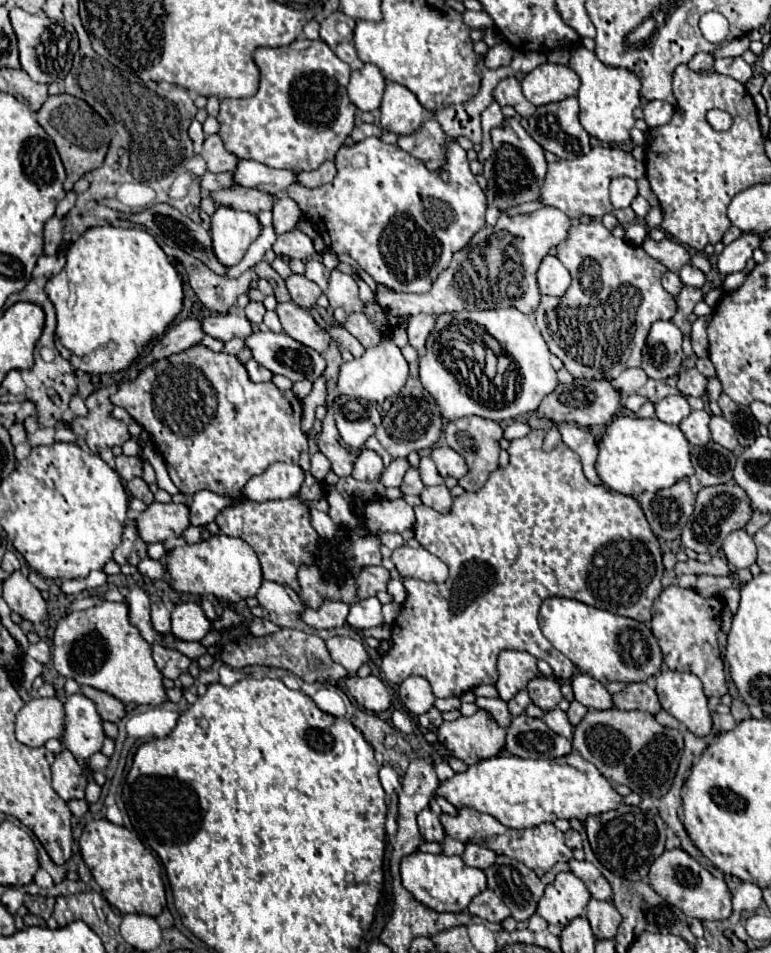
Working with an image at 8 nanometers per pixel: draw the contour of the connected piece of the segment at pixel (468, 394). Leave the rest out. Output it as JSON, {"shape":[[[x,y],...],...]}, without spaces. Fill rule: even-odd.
{"shape":[[[514,307],[470,313],[466,311],[444,313],[438,317],[436,327],[432,329],[426,341],[426,355],[420,357],[420,379],[424,389],[440,407],[440,413],[446,421],[454,421],[464,415],[480,415],[500,423],[536,411],[538,403],[542,403],[542,399],[550,395],[550,391],[554,391],[558,379],[556,369],[550,365],[550,357],[552,353],[546,341],[542,339],[538,327],[530,321],[528,329],[528,317]],[[478,327],[490,333],[500,343],[504,353],[512,359],[512,365],[508,365],[508,371],[502,375],[498,385],[480,385],[472,369],[474,367],[472,359],[462,365],[462,359],[468,359],[468,355],[464,355],[458,349],[458,341],[464,337],[466,343],[472,341],[466,333],[476,331]]]}

